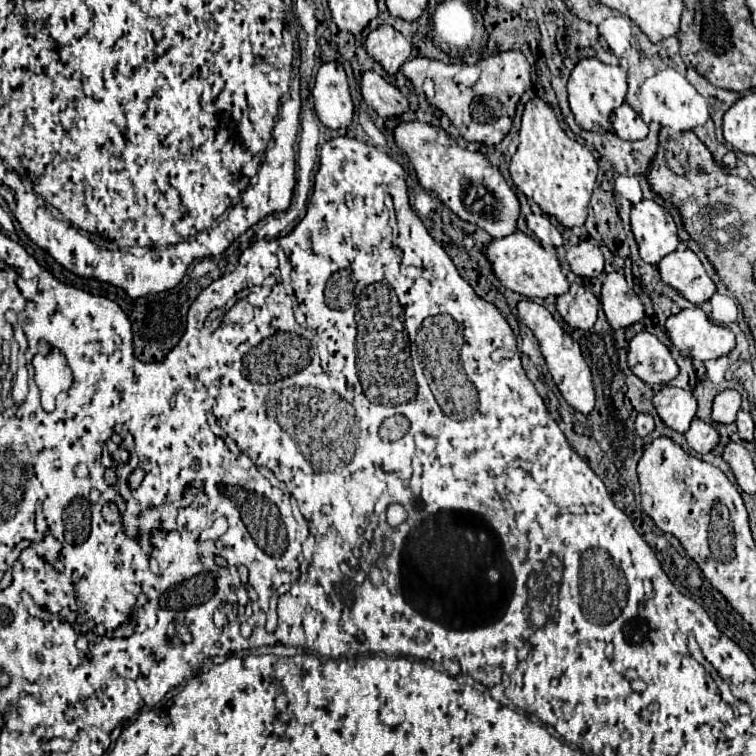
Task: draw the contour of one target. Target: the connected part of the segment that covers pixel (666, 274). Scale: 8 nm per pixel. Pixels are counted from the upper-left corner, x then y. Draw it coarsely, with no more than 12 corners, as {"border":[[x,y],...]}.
{"border":[[688,248],[664,256],[658,272],[692,304],[716,292]]}

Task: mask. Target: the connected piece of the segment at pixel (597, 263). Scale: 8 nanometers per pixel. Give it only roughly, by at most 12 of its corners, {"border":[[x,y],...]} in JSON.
{"border":[[592,242],[570,248],[566,262],[582,278],[604,272],[604,256]]}

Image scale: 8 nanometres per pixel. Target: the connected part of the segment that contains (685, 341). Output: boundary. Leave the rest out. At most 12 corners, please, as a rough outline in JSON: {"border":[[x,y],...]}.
{"border":[[698,306],[670,316],[666,332],[682,356],[702,362],[736,346],[728,326]]}

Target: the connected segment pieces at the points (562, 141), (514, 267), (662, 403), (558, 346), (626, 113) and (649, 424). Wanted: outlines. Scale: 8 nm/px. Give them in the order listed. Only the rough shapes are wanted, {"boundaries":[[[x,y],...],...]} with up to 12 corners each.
{"boundaries":[[[528,100],[510,176],[562,226],[584,226],[598,164]],[[524,232],[492,240],[500,282],[528,298],[562,296],[560,262]],[[662,386],[652,402],[662,422],[680,434],[696,418],[692,392]],[[518,302],[554,384],[572,408],[594,410],[596,394],[578,342],[544,306]],[[624,102],[614,112],[622,140],[644,140],[648,124]],[[650,414],[636,416],[636,432],[648,436],[654,430]]]}

